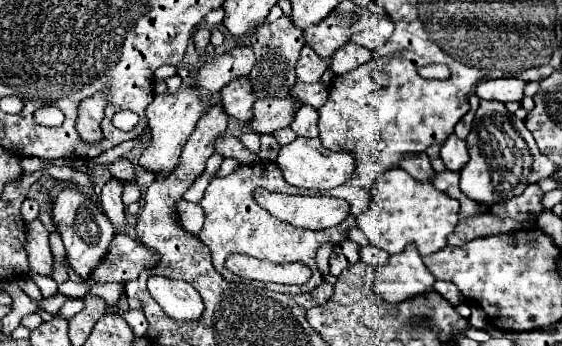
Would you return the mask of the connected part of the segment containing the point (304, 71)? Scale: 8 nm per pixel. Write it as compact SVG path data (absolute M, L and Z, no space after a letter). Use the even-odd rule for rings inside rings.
M305 45L301 49L295 73L297 73L297 79L303 83L317 83L327 67L329 67L329 61L319 59L319 55L313 53L313 49L309 45Z

